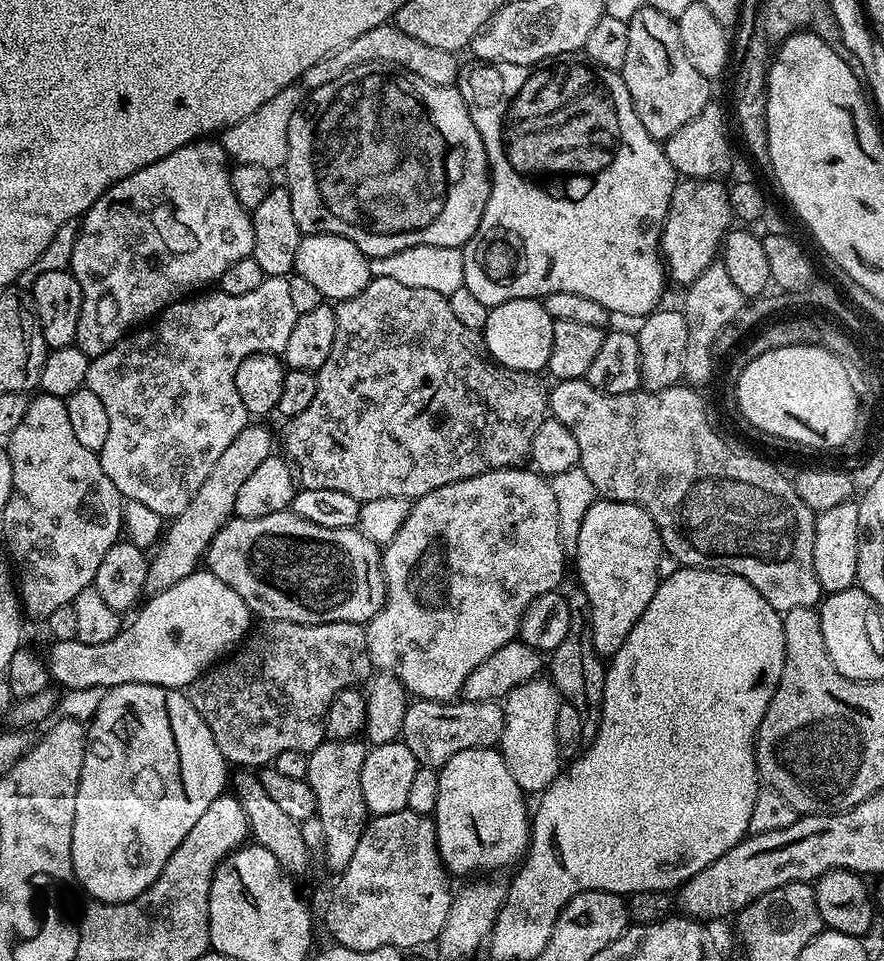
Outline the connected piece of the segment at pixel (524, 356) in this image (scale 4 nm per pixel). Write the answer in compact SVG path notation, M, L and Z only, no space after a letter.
M539 299L507 300L488 310L486 326L482 330L484 347L489 357L491 357L495 363L503 366L503 368L518 370L519 372L531 372L533 374L543 373L548 367L550 346L554 342L554 326L552 322L552 316L546 314L543 303L541 303Z

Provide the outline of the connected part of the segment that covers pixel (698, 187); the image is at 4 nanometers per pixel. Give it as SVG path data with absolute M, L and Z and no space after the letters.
M684 178L676 185L670 198L664 229L660 235L660 254L667 275L676 284L693 284L709 266L717 263L726 233L733 227L734 217L728 201L728 188L719 179Z

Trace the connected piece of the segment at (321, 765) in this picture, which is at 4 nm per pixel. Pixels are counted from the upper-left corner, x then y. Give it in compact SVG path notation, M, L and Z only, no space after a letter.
M325 739L313 752L308 753L308 785L314 790L316 799L315 817L322 822L324 845L322 855L333 874L339 874L350 866L350 857L362 838L364 827L368 824L370 813L362 798L362 762L366 751L359 739Z

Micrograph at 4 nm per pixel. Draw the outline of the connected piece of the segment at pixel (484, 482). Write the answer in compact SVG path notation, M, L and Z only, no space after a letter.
M531 467L495 468L478 474L474 478L438 486L438 490L430 490L430 494L415 497L414 503L408 509L406 522L402 522L398 534L394 534L392 541L383 545L382 548L384 585L388 589L384 604L378 610L378 614L366 625L368 633L366 646L373 665L380 672L389 672L396 676L413 697L449 702L457 699L463 693L464 683L470 670L486 662L486 658L490 658L494 650L502 650L502 646L506 646L519 637L520 623L530 602L534 602L534 598L542 594L557 591L561 587L560 583L564 580L564 551L566 551L566 545L558 526L558 498L554 498L551 483Z

